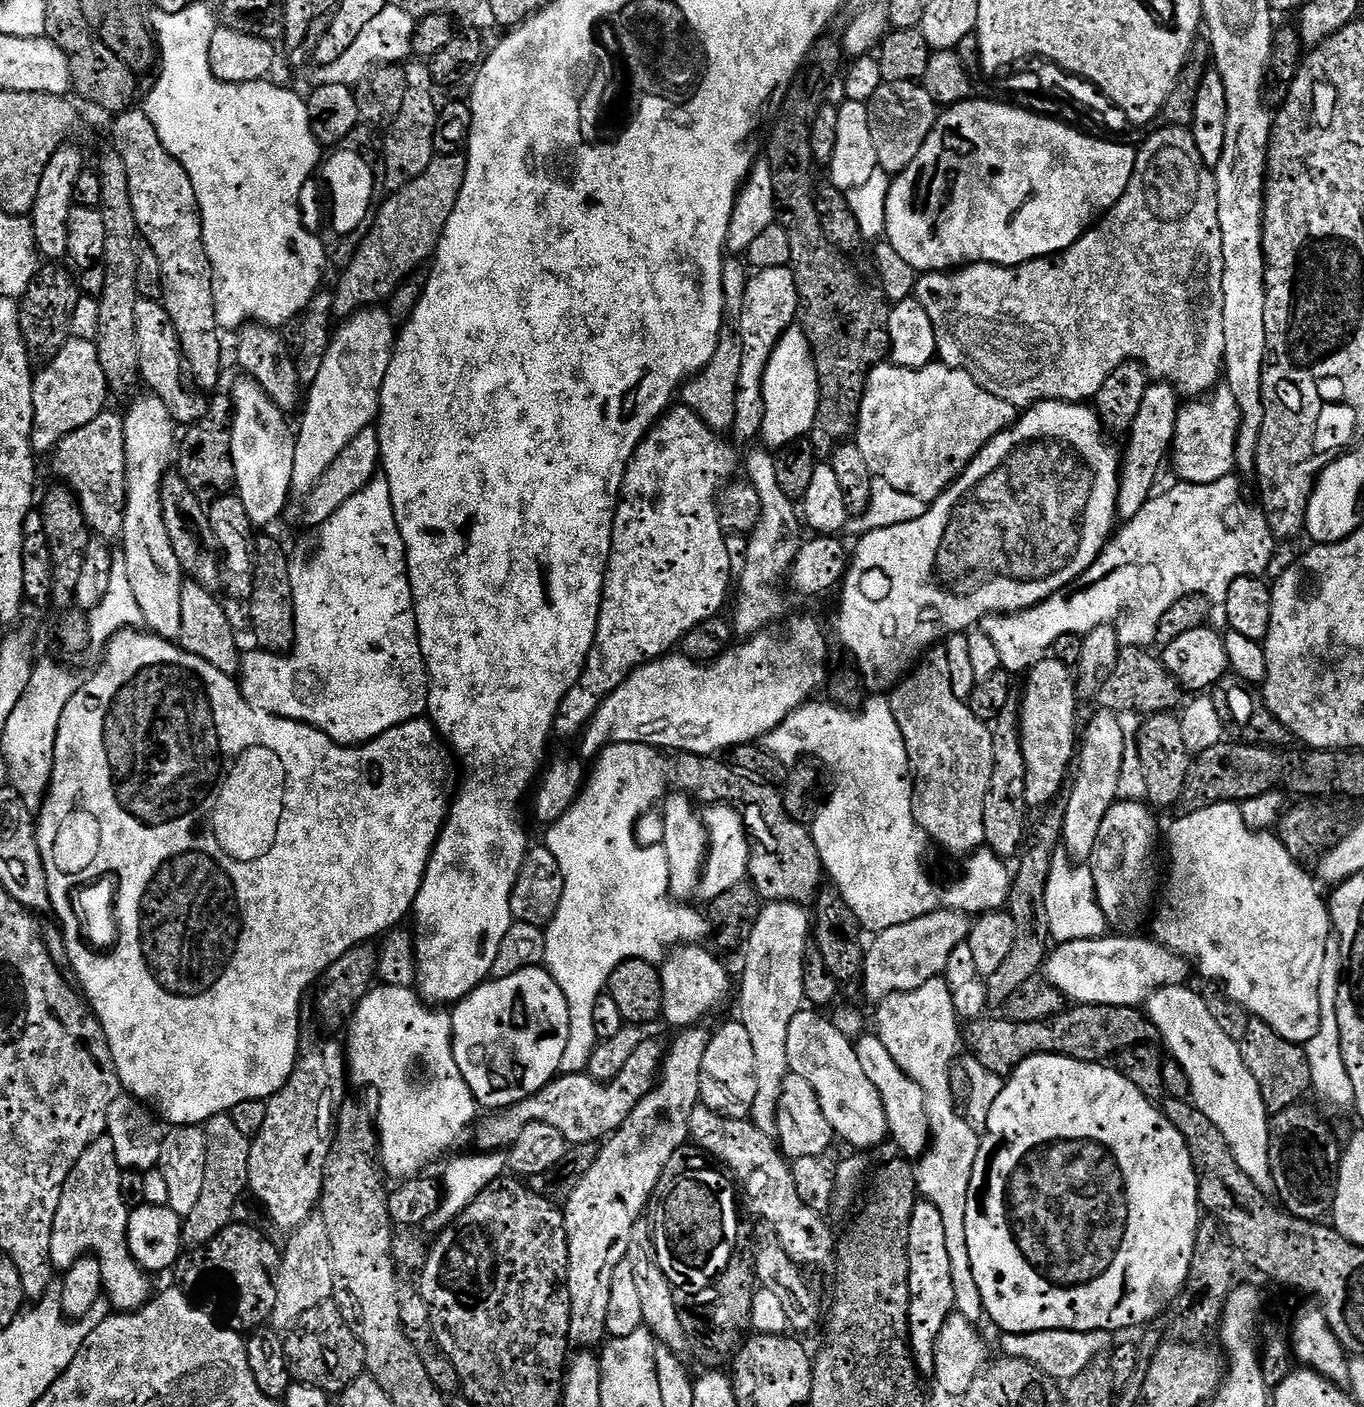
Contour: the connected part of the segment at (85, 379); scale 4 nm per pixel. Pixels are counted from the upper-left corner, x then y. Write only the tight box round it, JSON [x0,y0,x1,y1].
[31,337,110,453]

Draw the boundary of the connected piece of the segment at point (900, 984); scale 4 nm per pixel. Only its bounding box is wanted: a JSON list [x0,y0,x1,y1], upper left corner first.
[862,910,971,1002]

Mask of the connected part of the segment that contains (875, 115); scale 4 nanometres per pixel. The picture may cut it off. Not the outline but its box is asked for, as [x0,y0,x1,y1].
[868,82,938,174]

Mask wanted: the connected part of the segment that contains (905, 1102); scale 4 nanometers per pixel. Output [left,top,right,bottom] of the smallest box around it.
[854,1034,930,1158]

